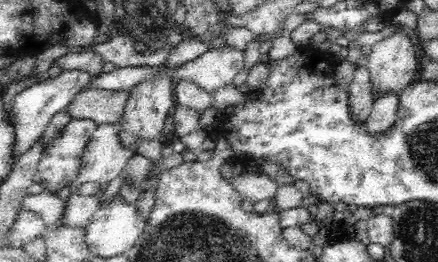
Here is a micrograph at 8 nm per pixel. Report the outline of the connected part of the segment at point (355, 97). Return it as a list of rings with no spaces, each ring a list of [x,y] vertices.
[[[360,65],[354,71],[354,77],[349,86],[350,102],[352,103],[353,117],[356,122],[366,122],[372,112],[375,100],[372,86],[371,72],[368,67]]]

